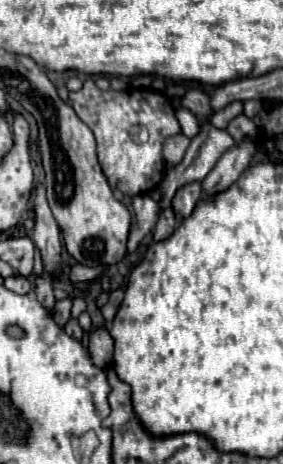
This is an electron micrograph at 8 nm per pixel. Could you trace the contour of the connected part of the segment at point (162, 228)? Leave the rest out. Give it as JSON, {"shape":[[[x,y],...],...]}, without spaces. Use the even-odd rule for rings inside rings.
{"shape":[[[172,208],[162,210],[160,218],[156,222],[156,228],[154,228],[154,240],[168,238],[174,232],[174,226],[176,226],[176,220],[174,220],[174,214],[172,214]]]}

